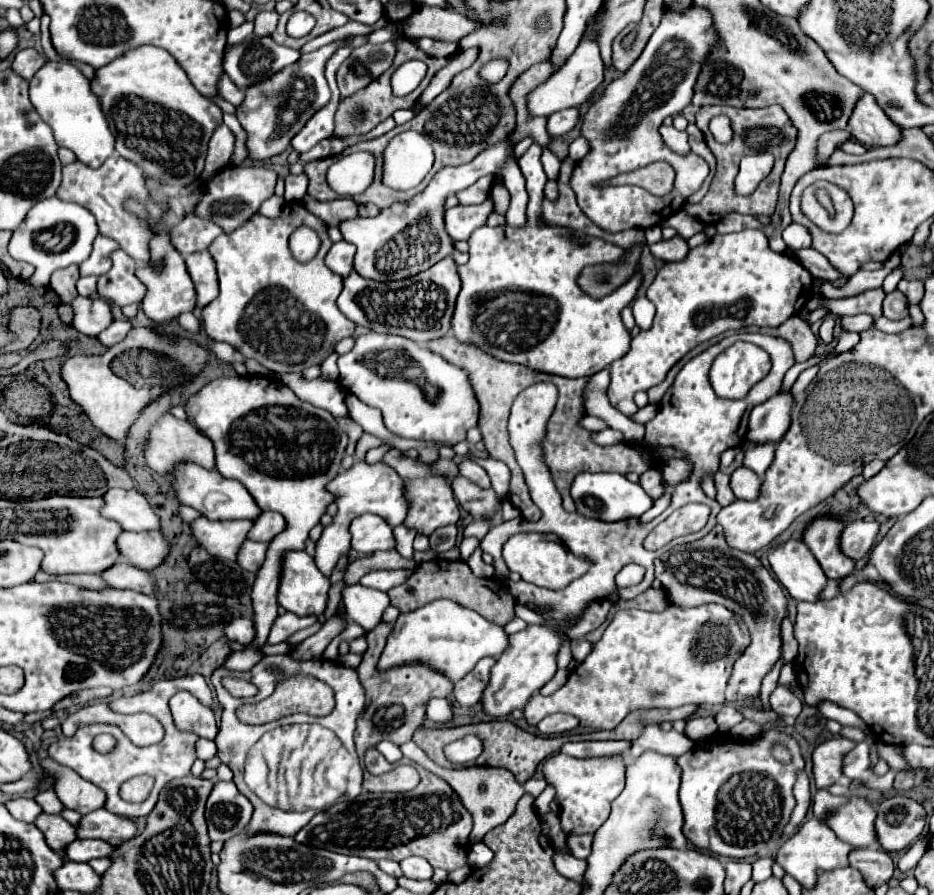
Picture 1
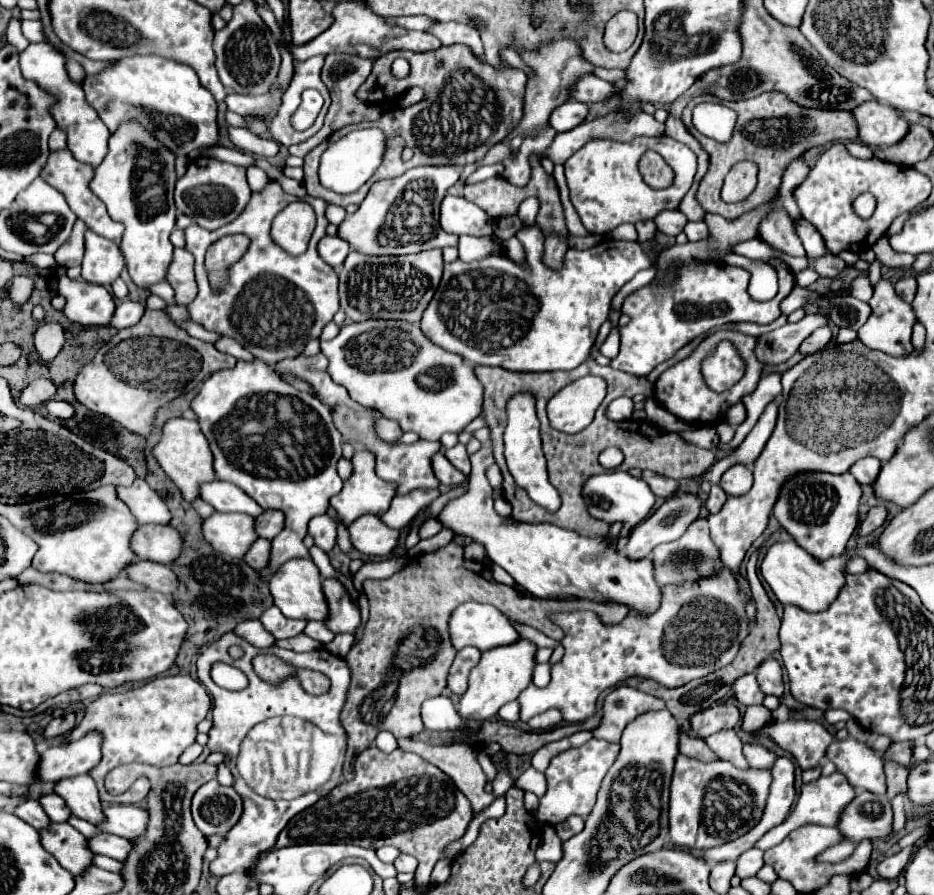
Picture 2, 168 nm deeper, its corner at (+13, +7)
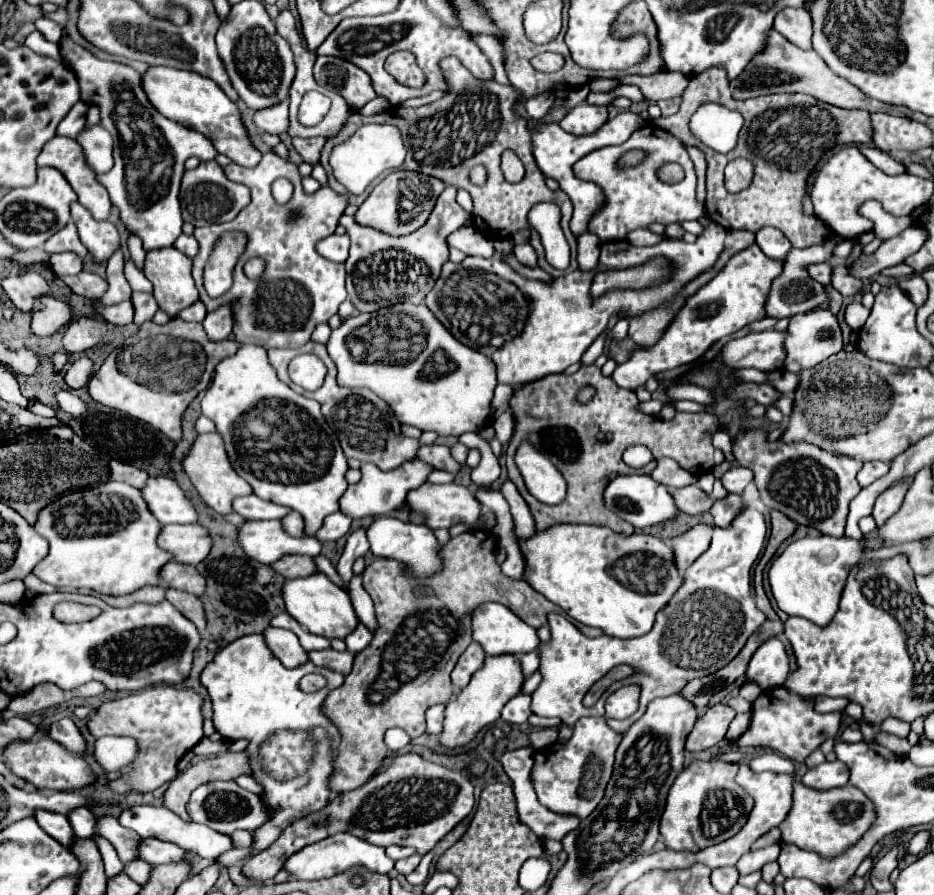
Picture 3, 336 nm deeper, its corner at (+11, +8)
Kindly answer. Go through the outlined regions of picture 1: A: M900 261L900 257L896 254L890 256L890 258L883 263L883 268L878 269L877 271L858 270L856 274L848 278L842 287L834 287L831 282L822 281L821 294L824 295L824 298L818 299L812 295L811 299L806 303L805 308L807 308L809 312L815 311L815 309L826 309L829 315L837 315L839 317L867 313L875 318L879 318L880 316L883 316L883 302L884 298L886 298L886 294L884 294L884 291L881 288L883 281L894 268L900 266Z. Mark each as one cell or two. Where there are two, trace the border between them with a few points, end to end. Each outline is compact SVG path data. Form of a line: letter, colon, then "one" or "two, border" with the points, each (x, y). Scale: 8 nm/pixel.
A: two, border (880, 288), (865, 290), (846, 298), (834, 299), (824, 297)

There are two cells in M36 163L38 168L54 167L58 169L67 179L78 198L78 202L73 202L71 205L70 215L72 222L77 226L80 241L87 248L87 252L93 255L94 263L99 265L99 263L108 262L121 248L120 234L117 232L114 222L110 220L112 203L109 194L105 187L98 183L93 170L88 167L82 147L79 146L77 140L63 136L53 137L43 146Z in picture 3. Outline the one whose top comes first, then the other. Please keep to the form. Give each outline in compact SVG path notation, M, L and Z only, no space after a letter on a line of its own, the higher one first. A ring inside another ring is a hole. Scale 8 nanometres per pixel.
M55 136L53 139L45 143L43 150L39 153L36 159L38 168L54 167L61 171L61 174L67 179L69 185L75 191L78 203L87 208L91 212L91 216L96 221L111 221L112 203L103 185L96 180L96 174L88 167L82 147L79 146L77 140L70 137Z
M78 202L72 203L70 215L77 226L80 241L87 248L87 252L93 255L94 263L99 265L108 262L120 250L120 234L114 222L96 221L91 212Z

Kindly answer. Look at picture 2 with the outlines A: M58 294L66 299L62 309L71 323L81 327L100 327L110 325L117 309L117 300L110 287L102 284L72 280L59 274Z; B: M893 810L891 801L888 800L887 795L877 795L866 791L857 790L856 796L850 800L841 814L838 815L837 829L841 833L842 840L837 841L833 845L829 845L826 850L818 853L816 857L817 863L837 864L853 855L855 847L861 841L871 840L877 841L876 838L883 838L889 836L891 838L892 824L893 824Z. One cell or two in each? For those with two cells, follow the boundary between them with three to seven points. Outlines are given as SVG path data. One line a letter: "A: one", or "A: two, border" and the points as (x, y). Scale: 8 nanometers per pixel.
A: one
B: one

